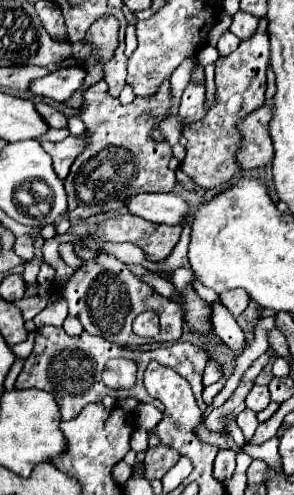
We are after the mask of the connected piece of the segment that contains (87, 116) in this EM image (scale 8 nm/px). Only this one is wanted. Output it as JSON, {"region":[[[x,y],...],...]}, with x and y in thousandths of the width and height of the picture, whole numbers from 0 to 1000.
{"region":[[[578,160],[551,164],[524,192],[510,192],[510,196],[463,192],[456,204],[435,212],[408,212],[401,196],[381,196],[367,188],[367,172],[354,164],[313,172],[286,184],[279,244],[306,269],[306,289],[286,301],[286,309],[272,309],[272,317],[259,317],[259,325],[238,337],[231,358],[218,362],[218,378],[224,378],[224,394],[231,394],[231,426],[218,430],[218,438],[231,434],[231,442],[293,442],[306,434],[333,434],[333,430],[361,430],[361,426],[408,426],[408,422],[422,422],[435,402],[469,390],[510,390],[510,386],[578,390],[578,386],[592,386],[599,358],[571,341],[571,321],[585,321],[585,297],[571,289],[524,285],[510,273],[510,265],[537,253],[537,244],[551,244],[551,236],[565,236],[578,228],[578,216],[585,216]]]}

